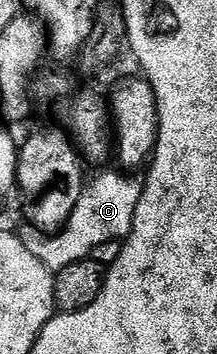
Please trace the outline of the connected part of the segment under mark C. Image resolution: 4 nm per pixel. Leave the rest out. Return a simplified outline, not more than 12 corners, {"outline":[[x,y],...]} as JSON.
{"outline":[[99,173],[54,235],[17,234],[51,272],[132,231],[145,177]]}

